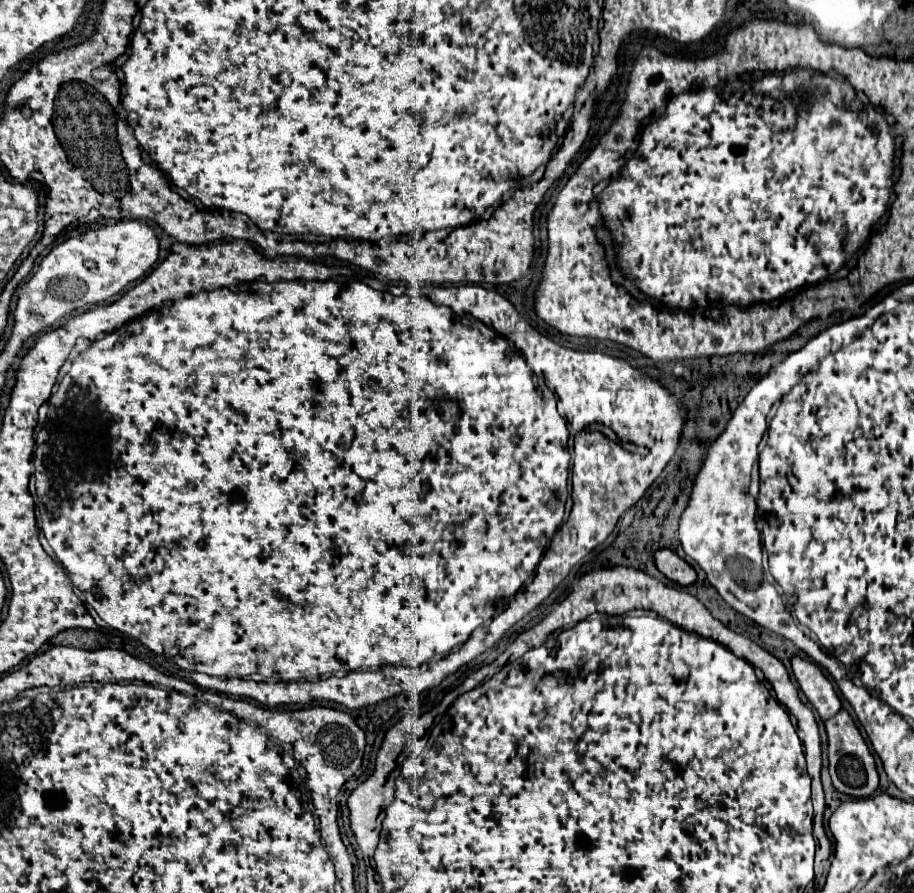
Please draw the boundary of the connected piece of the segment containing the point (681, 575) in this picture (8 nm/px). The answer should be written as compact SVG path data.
M658 550L654 554L654 562L656 568L672 582L680 584L680 586L690 586L696 580L696 572L694 568L682 560L678 554L674 554L672 550Z

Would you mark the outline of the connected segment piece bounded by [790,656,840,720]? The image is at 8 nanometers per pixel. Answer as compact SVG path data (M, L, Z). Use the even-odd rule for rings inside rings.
M792 656L790 662L792 662L792 672L796 676L800 690L810 700L810 704L818 710L820 718L822 720L832 718L840 710L840 698L834 692L834 686L830 684L830 680L822 674L822 670L816 664L800 656Z

